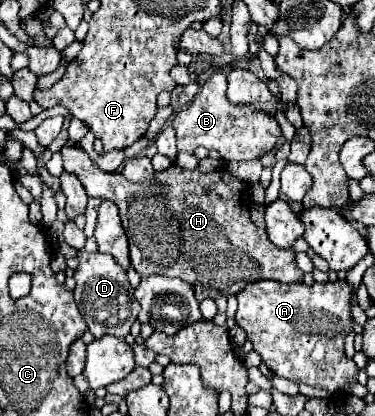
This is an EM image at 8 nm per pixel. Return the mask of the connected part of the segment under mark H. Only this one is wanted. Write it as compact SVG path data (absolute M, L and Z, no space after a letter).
M65 145L63 147L63 169L69 173L75 173L83 187L87 189L87 195L91 197L101 197L101 199L111 199L121 213L121 223L129 239L129 255L131 255L131 265L141 277L151 277L151 275L163 275L163 277L179 277L185 283L189 283L195 291L197 301L203 299L215 299L219 295L231 297L237 295L247 287L247 283L259 281L259 279L273 279L281 283L293 283L303 279L303 271L295 265L293 261L293 249L279 249L271 245L267 233L259 229L251 217L249 217L249 207L251 207L251 195L249 195L249 183L243 179L231 175L225 167L213 173L199 173L197 169L187 171L177 165L171 165L167 171L161 171L155 175L155 179L163 185L165 189L159 189L149 183L131 183L123 177L121 171L101 171L85 151L75 149Z

